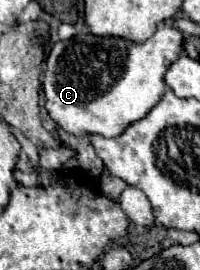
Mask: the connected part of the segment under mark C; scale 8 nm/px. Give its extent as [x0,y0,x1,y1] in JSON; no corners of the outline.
[44,24,182,136]

